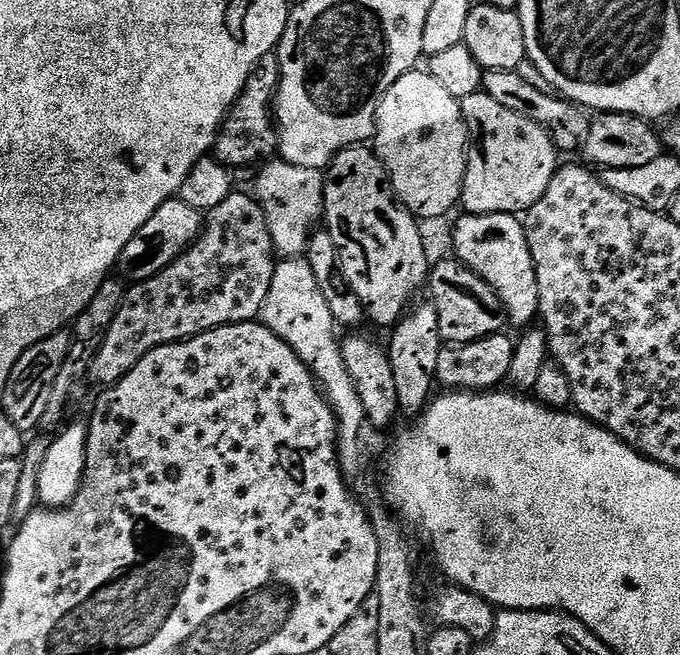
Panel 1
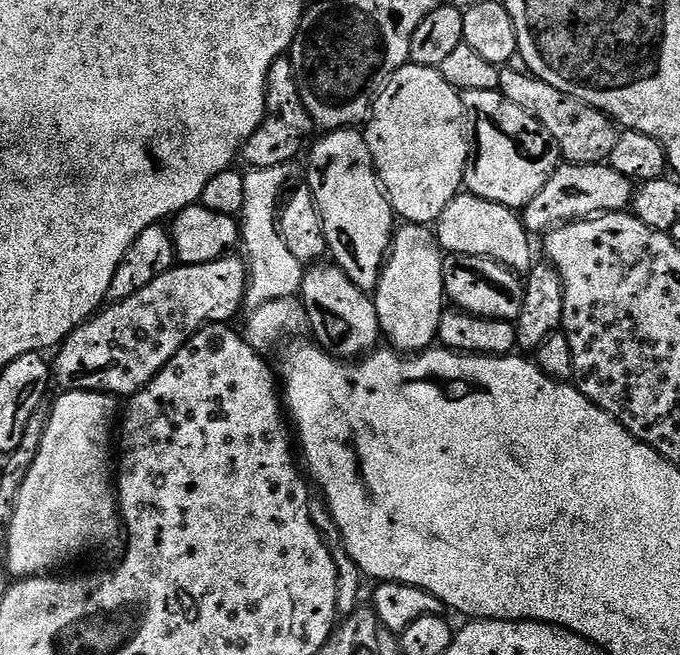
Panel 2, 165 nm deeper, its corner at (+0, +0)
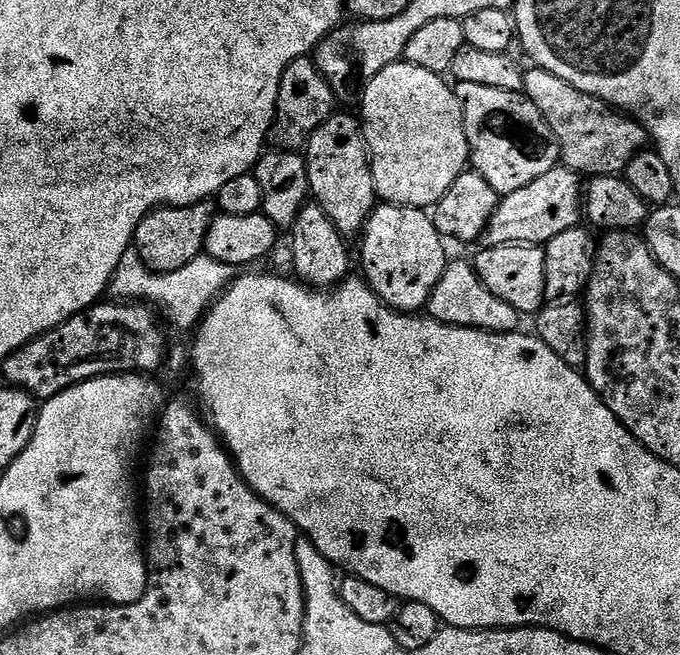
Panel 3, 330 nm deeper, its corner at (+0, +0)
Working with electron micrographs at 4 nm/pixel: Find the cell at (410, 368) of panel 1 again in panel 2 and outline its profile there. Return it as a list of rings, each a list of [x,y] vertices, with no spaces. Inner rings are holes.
[[[404,222],[395,229],[374,299],[383,339],[401,354],[419,354],[437,343],[446,311],[445,255],[431,227]]]

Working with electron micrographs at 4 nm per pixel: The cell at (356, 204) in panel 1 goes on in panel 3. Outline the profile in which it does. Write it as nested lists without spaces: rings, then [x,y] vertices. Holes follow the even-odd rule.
[[[355,115],[329,116],[308,140],[306,159],[311,199],[322,206],[322,210],[326,210],[326,218],[334,222],[334,226],[344,237],[359,237],[372,209],[378,203],[372,177],[372,161],[368,158],[368,146],[359,119]]]

